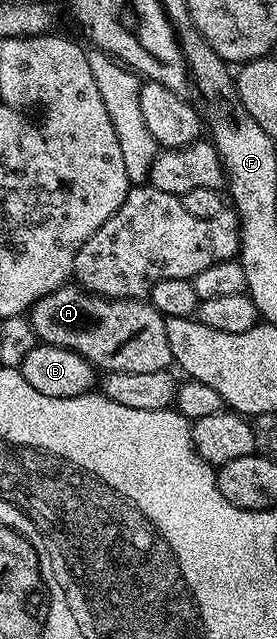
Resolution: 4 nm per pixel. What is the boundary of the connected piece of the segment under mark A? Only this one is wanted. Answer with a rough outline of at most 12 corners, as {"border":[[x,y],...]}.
{"border":[[66,285],[33,304],[40,342],[105,373],[174,366],[145,299]]}

